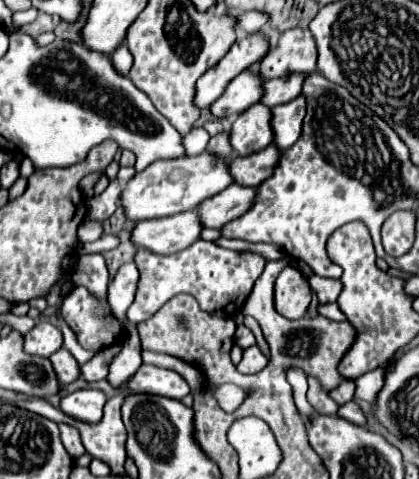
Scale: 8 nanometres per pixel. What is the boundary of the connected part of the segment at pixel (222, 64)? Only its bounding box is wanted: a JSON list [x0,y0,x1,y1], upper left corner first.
[194,31,268,109]

